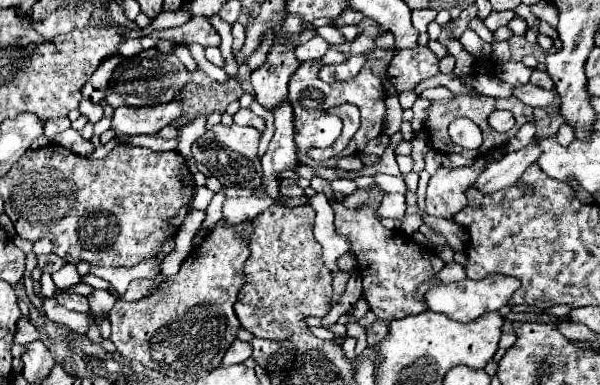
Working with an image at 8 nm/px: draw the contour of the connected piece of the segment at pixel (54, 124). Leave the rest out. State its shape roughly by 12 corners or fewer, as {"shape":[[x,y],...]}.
{"shape":[[67,117],[47,119],[43,123],[45,137],[53,137],[71,127]]}

